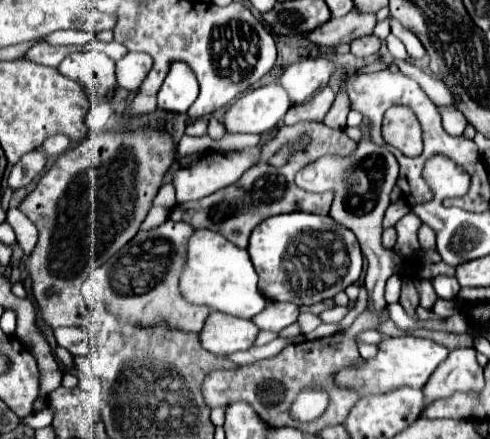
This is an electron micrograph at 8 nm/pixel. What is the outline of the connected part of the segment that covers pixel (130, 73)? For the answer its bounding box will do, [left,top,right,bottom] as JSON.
[115,52,153,92]

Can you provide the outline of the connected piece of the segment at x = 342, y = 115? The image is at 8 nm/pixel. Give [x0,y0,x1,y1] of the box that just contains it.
[325,94,349,128]

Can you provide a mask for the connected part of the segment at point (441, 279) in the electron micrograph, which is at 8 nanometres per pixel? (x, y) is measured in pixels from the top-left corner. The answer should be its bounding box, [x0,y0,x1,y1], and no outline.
[433,276,461,300]

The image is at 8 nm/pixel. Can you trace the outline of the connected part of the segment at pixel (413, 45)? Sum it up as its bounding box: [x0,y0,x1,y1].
[389,16,425,58]

